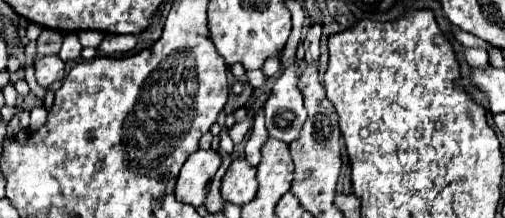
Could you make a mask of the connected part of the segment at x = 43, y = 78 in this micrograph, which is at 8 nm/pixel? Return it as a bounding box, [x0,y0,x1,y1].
[35,55,65,87]

